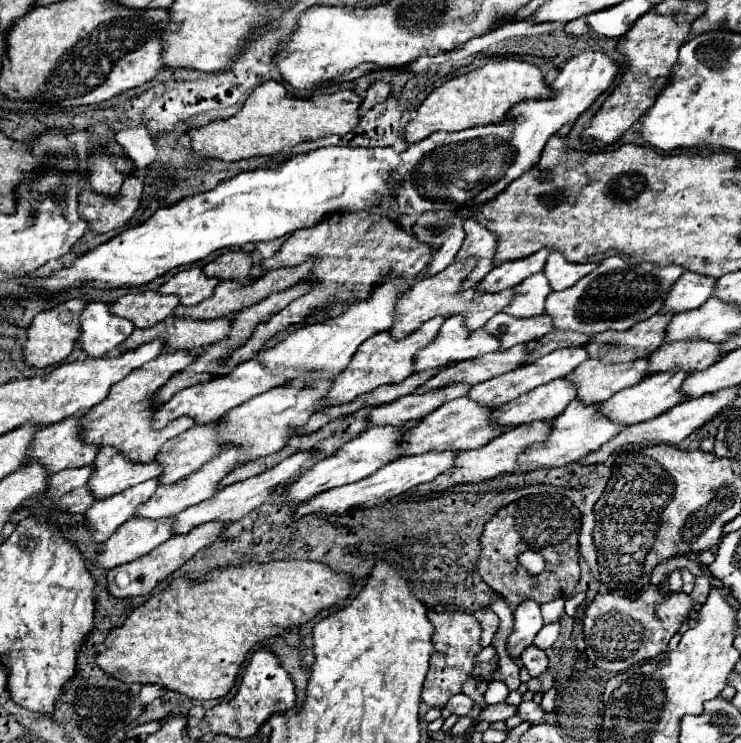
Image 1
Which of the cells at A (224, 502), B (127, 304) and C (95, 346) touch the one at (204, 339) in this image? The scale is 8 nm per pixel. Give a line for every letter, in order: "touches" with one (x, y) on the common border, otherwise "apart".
A: apart
B: touches (154, 323)
C: touches (126, 339)

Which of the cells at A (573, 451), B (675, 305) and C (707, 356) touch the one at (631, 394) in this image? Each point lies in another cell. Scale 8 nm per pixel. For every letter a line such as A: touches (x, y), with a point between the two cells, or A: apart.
A: touches (610, 417)
B: apart
C: touches (670, 369)

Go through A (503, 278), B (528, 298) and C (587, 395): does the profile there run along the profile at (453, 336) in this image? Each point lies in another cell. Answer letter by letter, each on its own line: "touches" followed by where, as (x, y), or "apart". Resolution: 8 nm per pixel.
A: apart
B: apart
C: apart

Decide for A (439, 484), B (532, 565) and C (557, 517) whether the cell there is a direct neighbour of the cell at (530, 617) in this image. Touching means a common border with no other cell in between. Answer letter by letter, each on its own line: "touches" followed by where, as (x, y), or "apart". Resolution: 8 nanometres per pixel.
A: apart
B: apart
C: touches (525, 600)

